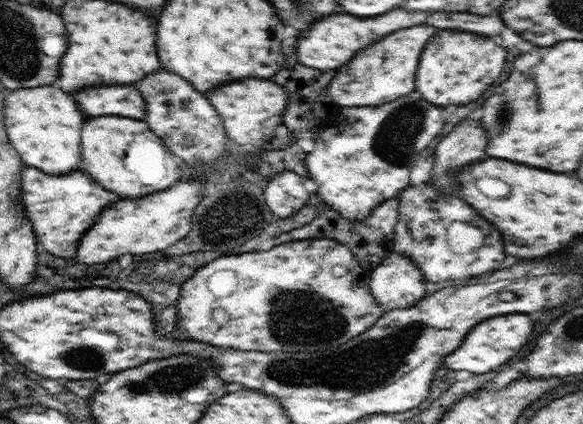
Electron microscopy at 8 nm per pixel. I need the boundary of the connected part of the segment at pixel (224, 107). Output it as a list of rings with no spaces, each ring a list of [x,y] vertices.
[[[239,79],[211,89],[206,98],[221,118],[229,139],[239,145],[253,145],[261,149],[276,136],[275,130],[277,125],[280,125],[279,121],[287,107],[287,96],[281,85],[269,79]]]

